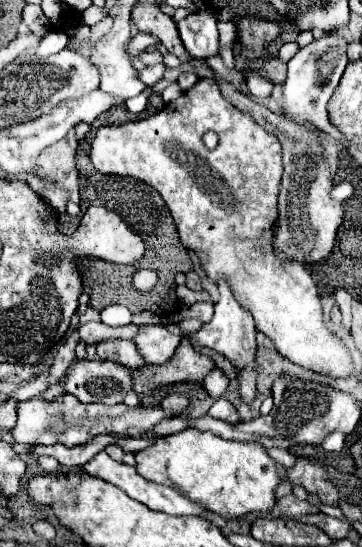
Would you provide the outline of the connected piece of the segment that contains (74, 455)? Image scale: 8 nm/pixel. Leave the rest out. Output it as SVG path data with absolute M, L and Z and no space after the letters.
M96 436L96 440L90 440L88 444L82 446L64 446L64 444L52 444L52 446L34 446L30 450L32 458L40 458L40 456L52 456L56 458L64 468L82 468L94 454L102 452L108 444L120 442L124 440L122 436Z

